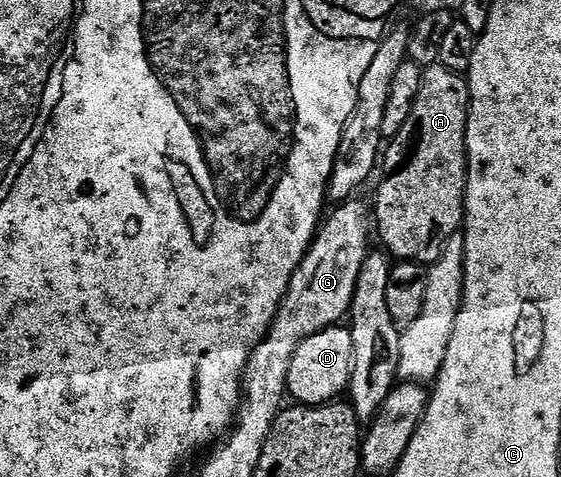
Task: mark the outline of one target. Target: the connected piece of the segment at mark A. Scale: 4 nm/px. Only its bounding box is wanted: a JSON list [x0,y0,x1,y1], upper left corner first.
[375,63,469,262]

